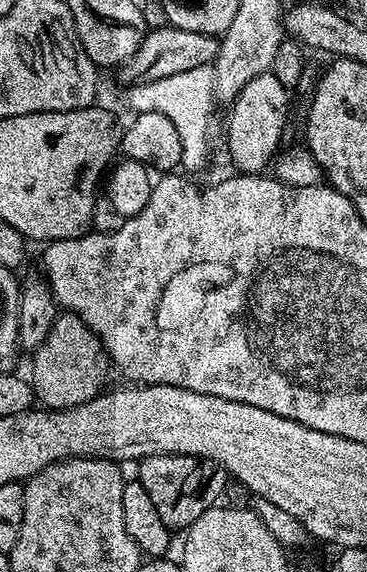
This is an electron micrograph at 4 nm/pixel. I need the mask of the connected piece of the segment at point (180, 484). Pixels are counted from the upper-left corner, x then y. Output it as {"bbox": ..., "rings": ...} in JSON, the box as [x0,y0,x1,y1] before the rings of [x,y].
{"bbox":[137,455,229,531],"rings":[[[153,455],[138,462],[137,480],[149,491],[149,500],[157,507],[157,515],[172,531],[185,531],[205,511],[216,504],[229,482],[226,473],[216,461],[206,461],[204,457],[185,455]]]}

